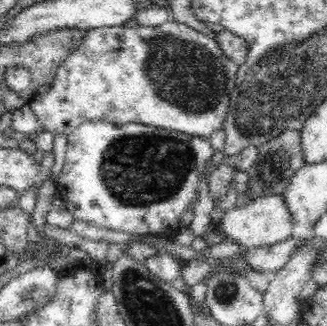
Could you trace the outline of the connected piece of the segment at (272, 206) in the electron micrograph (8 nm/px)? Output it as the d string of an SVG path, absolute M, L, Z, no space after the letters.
M272 193L241 201L234 209L229 212L225 211L220 222L220 227L222 227L226 238L232 239L234 243L240 245L242 252L252 247L272 246L288 240L292 236L294 226L292 214L286 207L286 199L282 193Z

